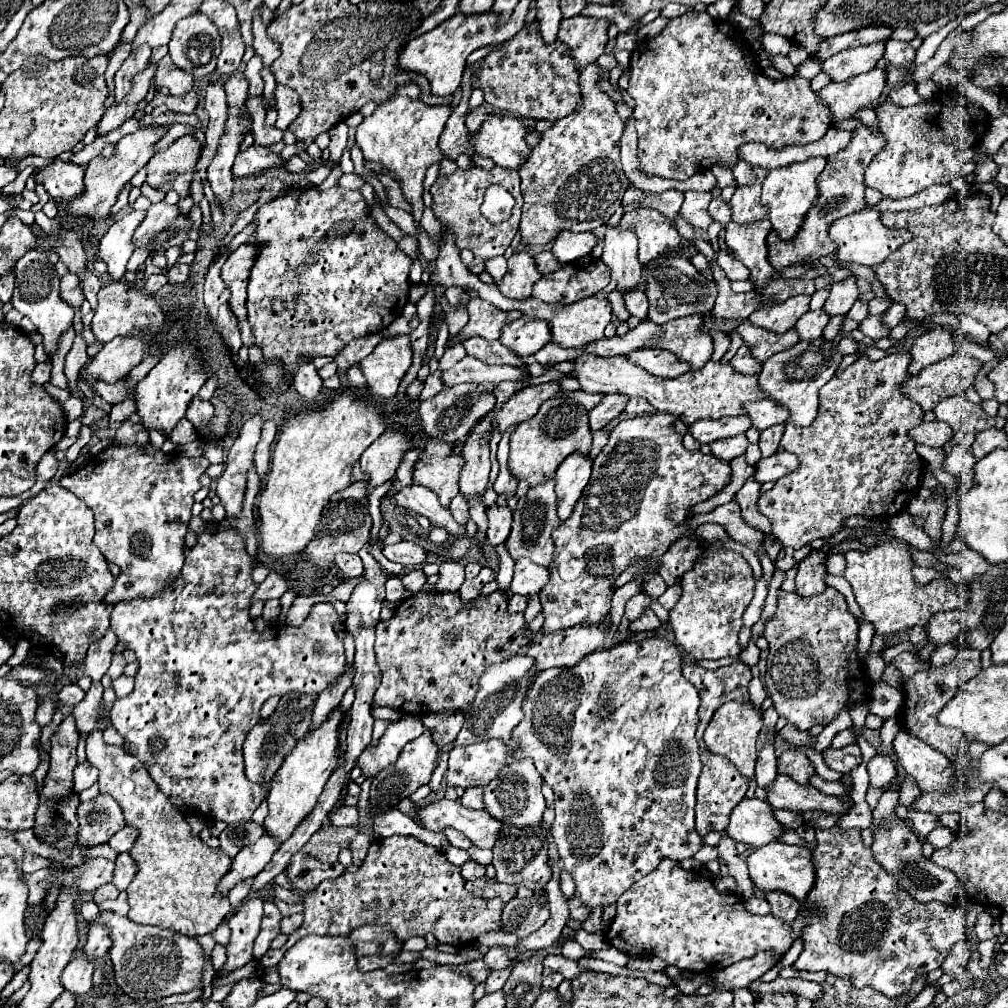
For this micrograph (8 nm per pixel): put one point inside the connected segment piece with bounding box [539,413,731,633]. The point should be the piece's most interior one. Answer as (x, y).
(644, 483)

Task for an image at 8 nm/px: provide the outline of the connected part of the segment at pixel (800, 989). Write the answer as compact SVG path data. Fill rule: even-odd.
M773 979L769 983L765 981L751 981L749 983L749 989L757 995L785 995L785 993L793 993L793 995L803 995L807 999L817 999L817 995L821 993L821 985L819 983L811 983L811 981L805 981L805 979Z

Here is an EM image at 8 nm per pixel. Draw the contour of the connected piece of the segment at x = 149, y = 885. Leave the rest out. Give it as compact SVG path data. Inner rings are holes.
M101 701L97 729L87 737L87 761L99 769L97 783L101 793L113 795L123 809L127 825L139 829L139 839L131 849L139 871L127 889L131 905L127 917L135 923L167 927L193 939L207 935L231 913L229 899L215 895L219 879L229 871L231 857L225 857L223 849L211 849L197 835L191 835L185 815L157 789L137 757L103 741L103 731L109 723L109 713Z

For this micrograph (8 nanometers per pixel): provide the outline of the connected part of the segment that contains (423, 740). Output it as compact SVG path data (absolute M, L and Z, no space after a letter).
M425 729L425 733L421 733L415 741L411 741L409 745L405 745L405 749L399 753L397 761L393 765L389 765L389 769L383 769L371 785L371 809L375 813L387 811L387 809L395 809L399 805L401 799L411 797L417 787L427 785L431 781L431 775L437 767L437 757L439 757L439 747L433 743L433 729Z

